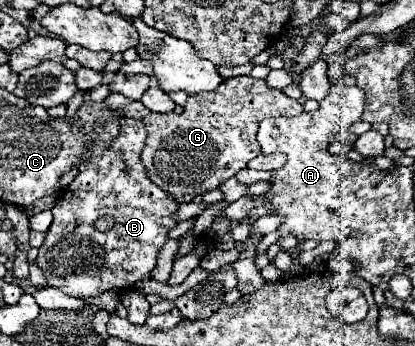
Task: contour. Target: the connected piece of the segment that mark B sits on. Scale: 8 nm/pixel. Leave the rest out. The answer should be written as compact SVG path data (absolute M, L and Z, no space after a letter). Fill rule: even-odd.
M122 118L120 124L120 134L112 140L112 146L106 150L102 146L94 146L92 158L78 166L78 176L60 192L60 202L52 208L54 222L46 232L46 240L40 246L36 260L38 268L42 268L46 274L48 286L54 286L74 298L98 296L112 288L130 290L136 282L148 280L152 268L156 266L156 254L168 240L168 230L176 226L172 214L178 210L178 202L150 182L146 168L140 162L140 152L146 142L144 124L132 118ZM100 216L112 216L114 226L106 232L98 232L94 222Z

